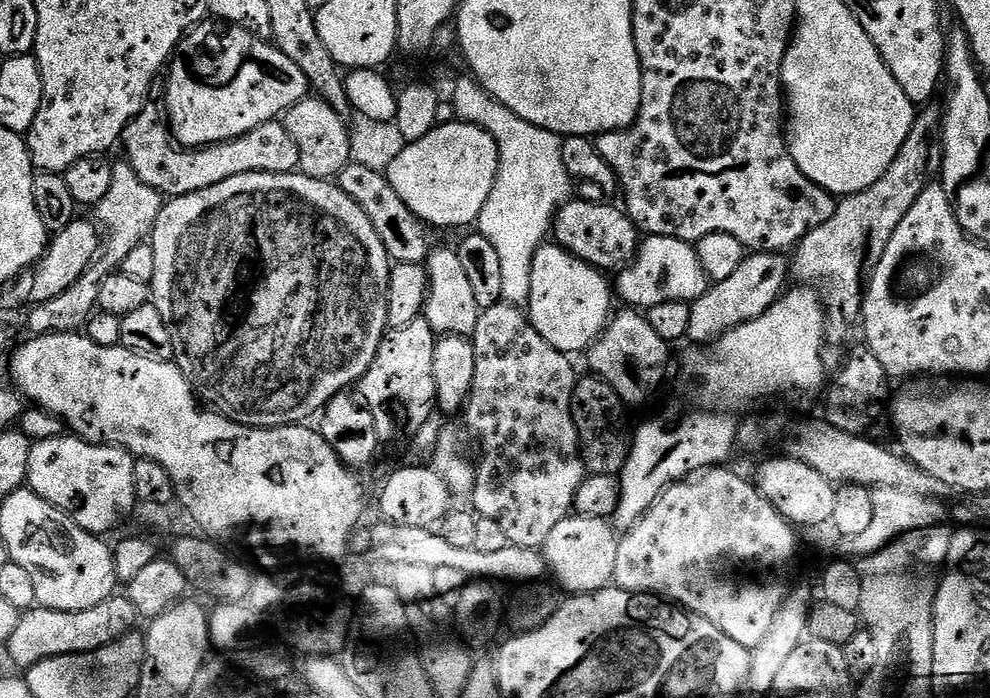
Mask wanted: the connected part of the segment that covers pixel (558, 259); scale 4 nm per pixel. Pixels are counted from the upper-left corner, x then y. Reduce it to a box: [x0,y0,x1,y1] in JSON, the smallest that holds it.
[526,242,614,354]

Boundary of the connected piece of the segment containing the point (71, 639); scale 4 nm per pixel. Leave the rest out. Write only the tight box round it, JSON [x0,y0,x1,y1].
[6,594,138,670]

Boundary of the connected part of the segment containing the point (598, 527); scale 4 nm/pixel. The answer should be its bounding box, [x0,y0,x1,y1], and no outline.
[542,514,620,596]

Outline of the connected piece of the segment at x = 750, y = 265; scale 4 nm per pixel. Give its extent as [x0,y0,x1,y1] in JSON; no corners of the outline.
[687,252,790,342]

